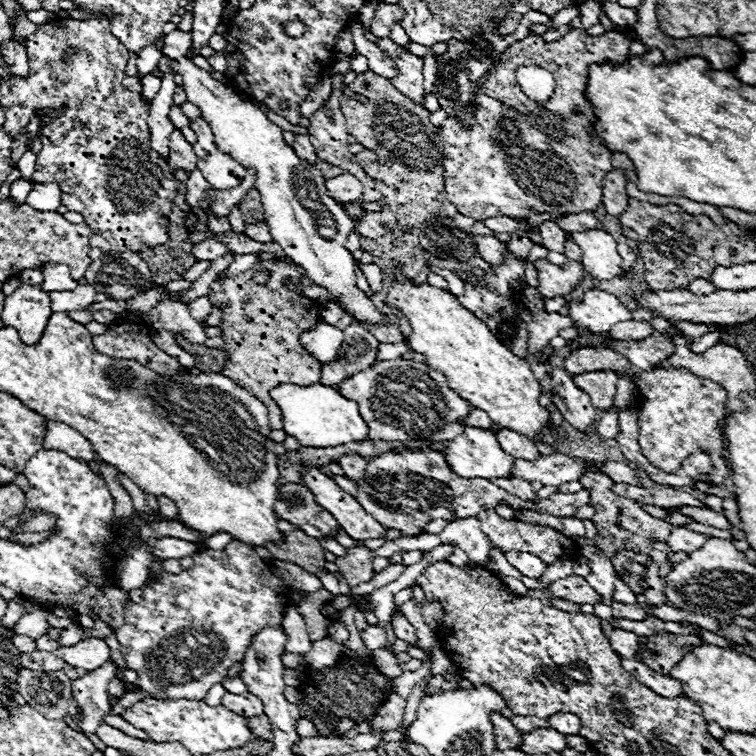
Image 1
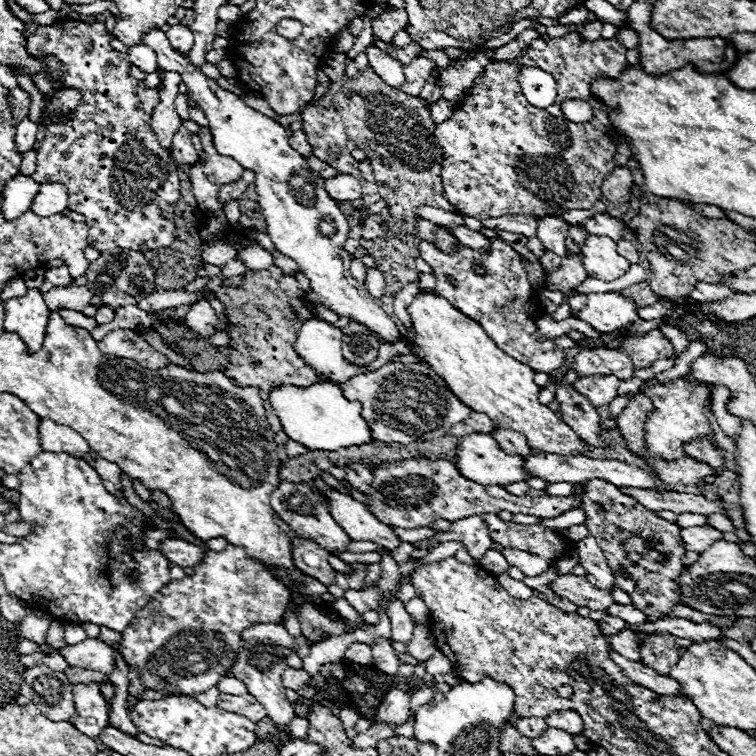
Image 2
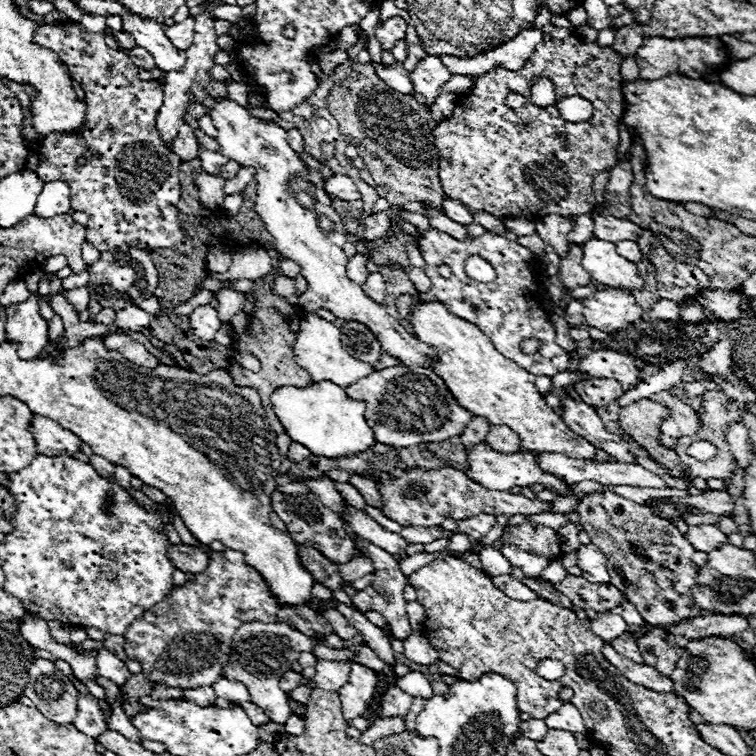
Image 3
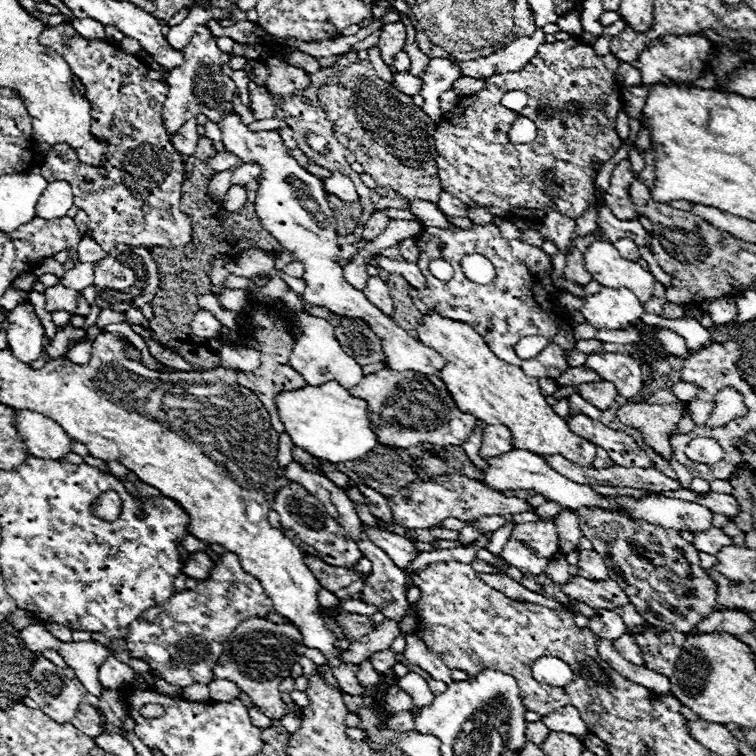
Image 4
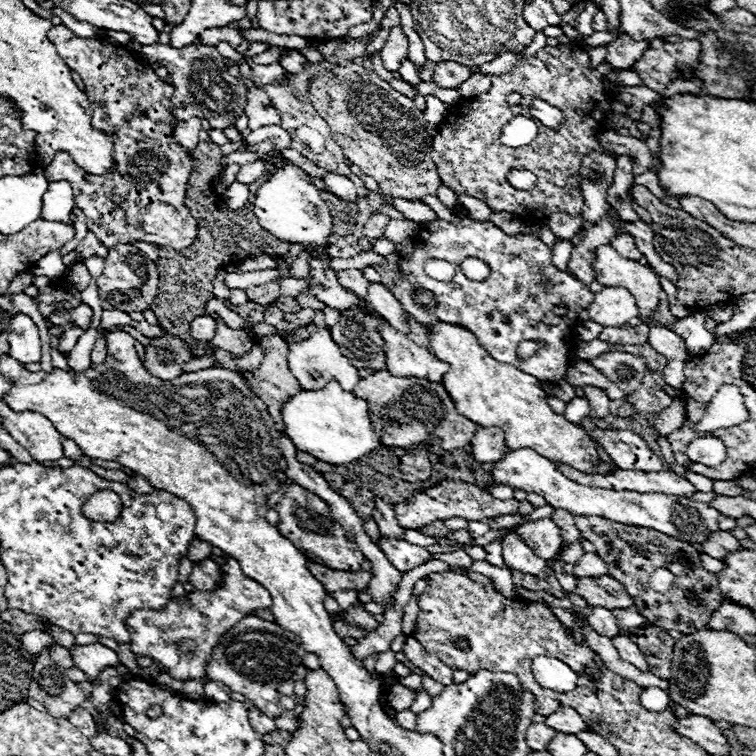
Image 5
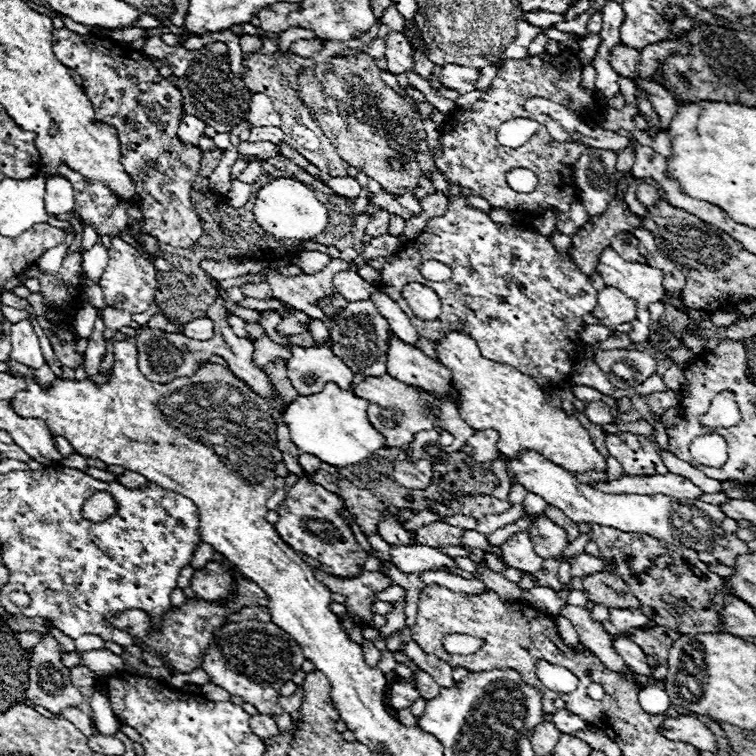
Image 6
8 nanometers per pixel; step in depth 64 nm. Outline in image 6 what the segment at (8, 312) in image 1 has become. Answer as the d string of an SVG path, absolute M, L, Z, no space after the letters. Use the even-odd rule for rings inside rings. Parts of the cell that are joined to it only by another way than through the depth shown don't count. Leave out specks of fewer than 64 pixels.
M28 320L12 324L10 342L12 342L10 360L20 362L20 364L24 364L28 368L34 368L34 370L44 366L44 356L42 356L42 350L40 350L38 336L36 336L36 332L30 326Z

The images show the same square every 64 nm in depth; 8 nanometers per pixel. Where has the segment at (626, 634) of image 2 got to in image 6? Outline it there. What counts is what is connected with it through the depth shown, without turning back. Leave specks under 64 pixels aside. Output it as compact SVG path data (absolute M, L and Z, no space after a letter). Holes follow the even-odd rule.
M614 638L612 646L616 648L616 654L628 664L628 668L632 668L632 672L642 674L642 676L652 676L650 666L646 662L646 654L628 638Z

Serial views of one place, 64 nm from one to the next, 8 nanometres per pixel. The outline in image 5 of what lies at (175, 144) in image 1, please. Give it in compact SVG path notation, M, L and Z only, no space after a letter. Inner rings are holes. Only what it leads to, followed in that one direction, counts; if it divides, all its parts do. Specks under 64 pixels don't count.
M190 118L190 120L182 120L176 124L174 128L174 140L184 146L186 150L194 150L198 146L198 134L202 130L202 120L200 118Z

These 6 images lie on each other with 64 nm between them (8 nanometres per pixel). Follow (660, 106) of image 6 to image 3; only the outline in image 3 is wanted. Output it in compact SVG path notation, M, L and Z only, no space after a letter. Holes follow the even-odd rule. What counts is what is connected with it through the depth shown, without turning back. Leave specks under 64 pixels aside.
M628 58L628 60L623 60L622 64L620 64L620 74L622 74L622 78L628 81L634 81L640 78L640 70L639 66L634 64L634 58Z

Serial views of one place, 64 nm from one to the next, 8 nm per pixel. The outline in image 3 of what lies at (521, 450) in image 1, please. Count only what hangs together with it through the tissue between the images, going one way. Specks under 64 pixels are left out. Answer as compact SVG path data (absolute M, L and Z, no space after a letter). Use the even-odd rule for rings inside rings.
M490 426L488 434L486 434L486 442L492 450L502 452L502 454L512 454L512 452L522 450L520 438L508 426Z

